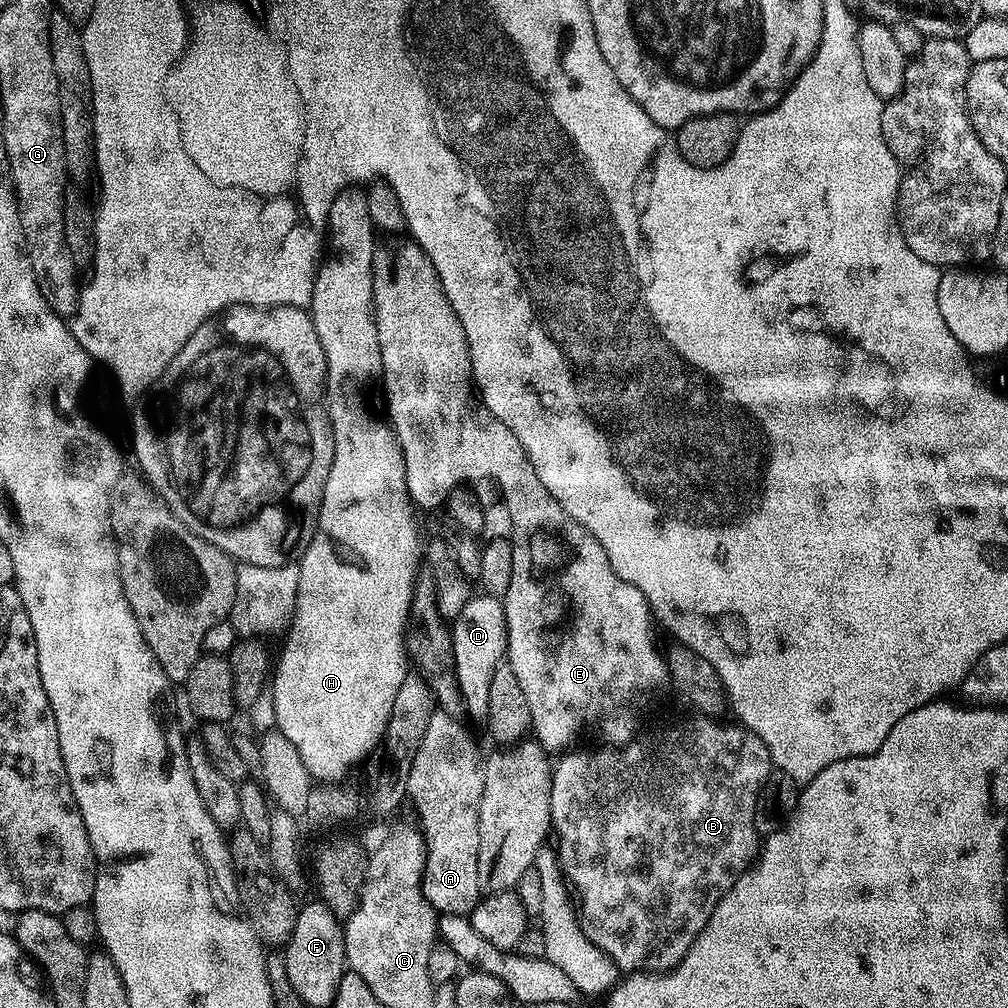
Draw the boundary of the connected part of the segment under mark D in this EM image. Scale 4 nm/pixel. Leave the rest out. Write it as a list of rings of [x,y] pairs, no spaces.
[[[473,595],[470,602],[452,622],[455,673],[462,690],[467,715],[480,721],[487,719],[491,679],[499,664],[503,663],[508,648],[508,618],[505,603],[497,596]]]

